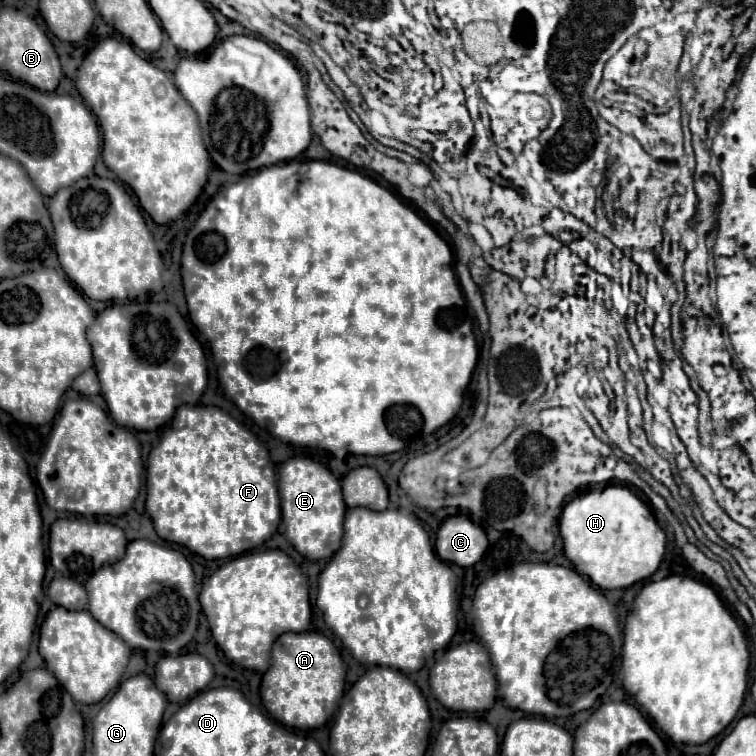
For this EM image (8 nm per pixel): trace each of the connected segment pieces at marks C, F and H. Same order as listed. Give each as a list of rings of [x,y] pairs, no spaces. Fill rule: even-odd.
[[[455,515],[447,517],[439,531],[435,549],[443,561],[455,563],[459,567],[475,565],[487,551],[489,541],[481,527],[473,525],[467,517]]]
[[[183,405],[164,426],[159,444],[149,453],[145,509],[153,519],[157,535],[171,543],[185,545],[205,559],[241,555],[263,545],[281,521],[275,465],[257,437],[233,417],[223,415],[219,407]]]
[[[607,485],[605,489],[593,489],[573,497],[559,519],[559,533],[563,537],[565,557],[573,563],[575,571],[589,577],[599,589],[625,589],[647,577],[651,577],[665,553],[665,533],[657,525],[655,517],[647,509],[647,505],[623,485]]]

